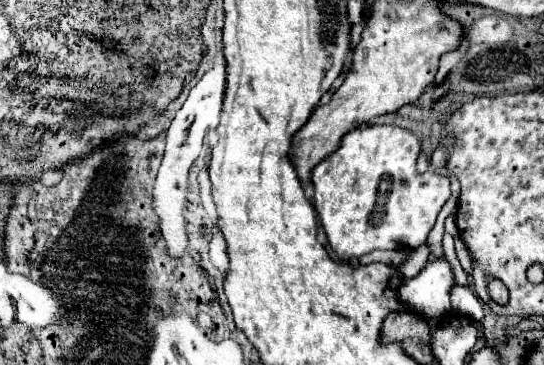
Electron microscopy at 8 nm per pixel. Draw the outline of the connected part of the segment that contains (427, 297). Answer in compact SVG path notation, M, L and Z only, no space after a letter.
M436 257L422 269L422 273L402 281L398 289L400 303L422 317L442 317L452 311L450 291L454 285L450 261L446 257Z

